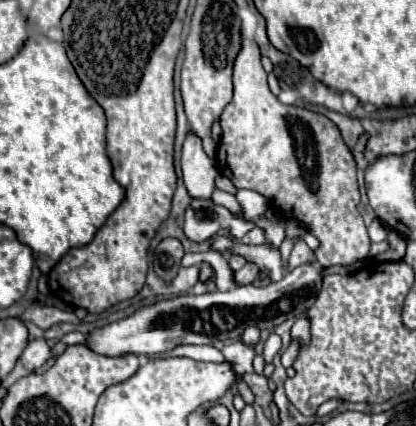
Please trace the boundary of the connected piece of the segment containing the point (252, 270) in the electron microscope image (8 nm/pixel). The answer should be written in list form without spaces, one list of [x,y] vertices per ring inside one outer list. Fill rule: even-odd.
[[[247,262],[240,270],[234,272],[234,278],[240,285],[247,285],[253,283],[258,274],[259,268],[251,262]]]

